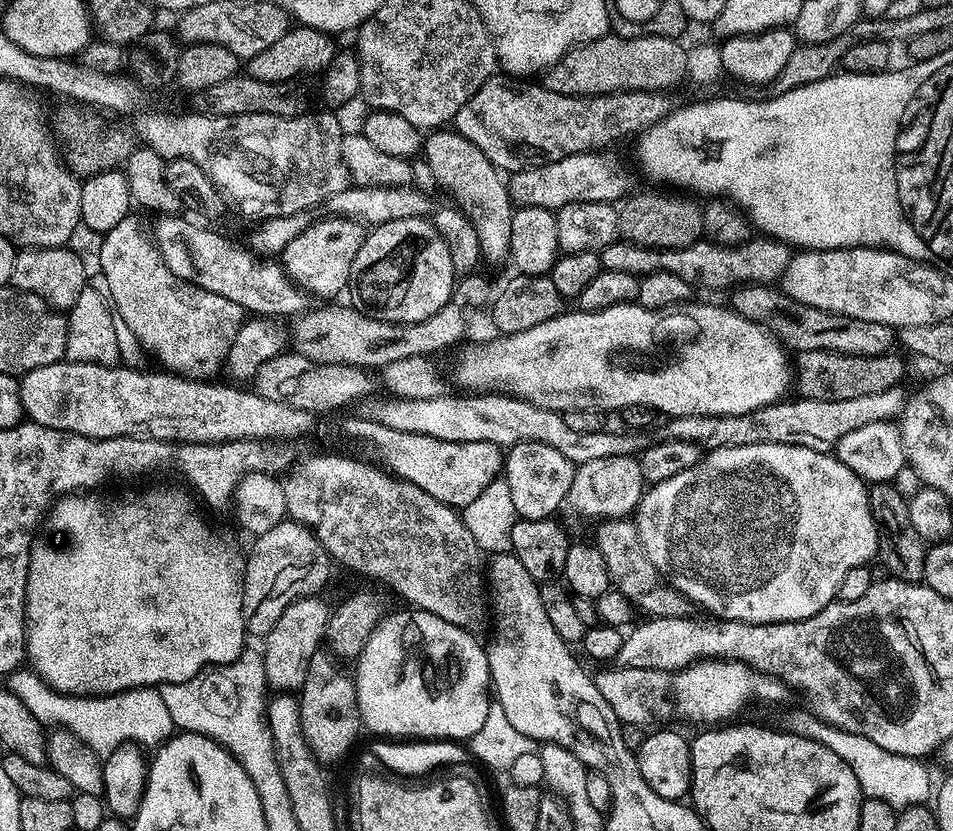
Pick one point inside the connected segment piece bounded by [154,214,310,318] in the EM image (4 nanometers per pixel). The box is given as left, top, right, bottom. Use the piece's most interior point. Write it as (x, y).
(205, 258)

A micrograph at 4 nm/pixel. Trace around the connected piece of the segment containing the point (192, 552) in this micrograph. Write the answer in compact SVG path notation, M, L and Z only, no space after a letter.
M148 492L133 500L120 500L117 504L107 504L96 494L86 494L70 498L51 509L52 541L37 543L32 549L26 600L26 654L32 660L31 667L36 675L50 687L65 692L67 696L112 696L115 692L125 692L131 688L150 688L162 684L177 684L194 678L199 672L213 666L234 663L246 647L244 626L244 566L245 557L224 536L219 536L192 505L193 497L184 492Z

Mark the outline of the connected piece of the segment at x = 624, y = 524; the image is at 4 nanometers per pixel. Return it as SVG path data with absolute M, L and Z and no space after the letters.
M608 518L596 528L594 543L606 558L608 567L608 579L614 585L615 591L621 592L629 604L639 607L649 617L671 616L674 612L678 596L671 587L666 586L659 572L650 562L650 558L644 553L644 546L640 541L640 534L635 523L628 518Z

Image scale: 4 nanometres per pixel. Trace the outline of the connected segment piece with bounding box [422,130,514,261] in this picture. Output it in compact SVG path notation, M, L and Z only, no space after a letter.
M455 130L429 131L422 140L422 159L430 162L437 185L444 186L456 199L453 200L455 207L461 208L466 218L474 222L481 257L485 261L505 259L510 250L510 222L514 205L505 177L500 177L494 161L486 158L474 142L462 138L462 134Z

